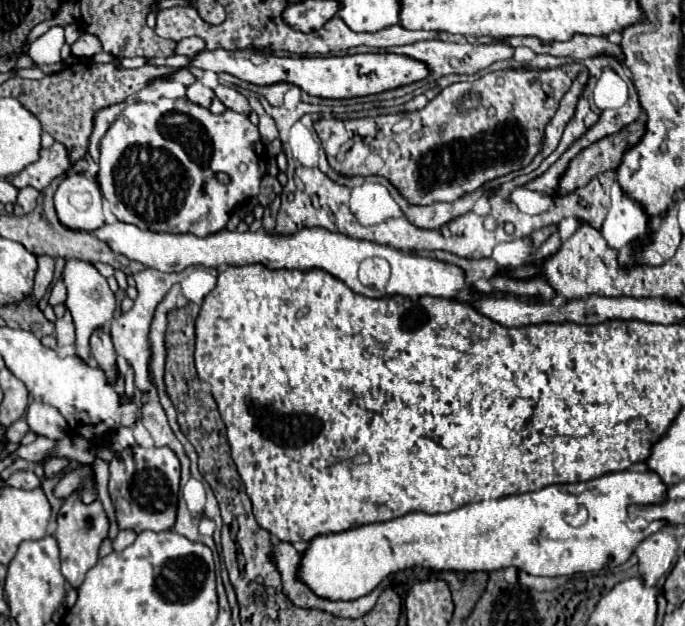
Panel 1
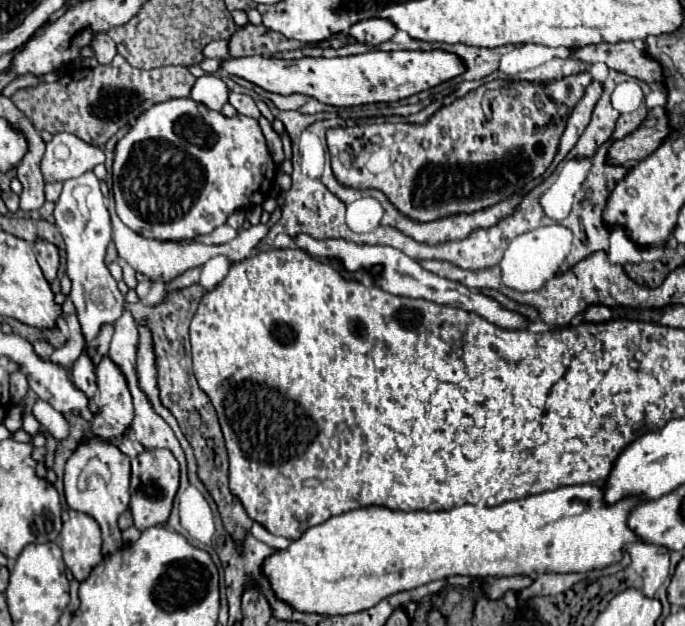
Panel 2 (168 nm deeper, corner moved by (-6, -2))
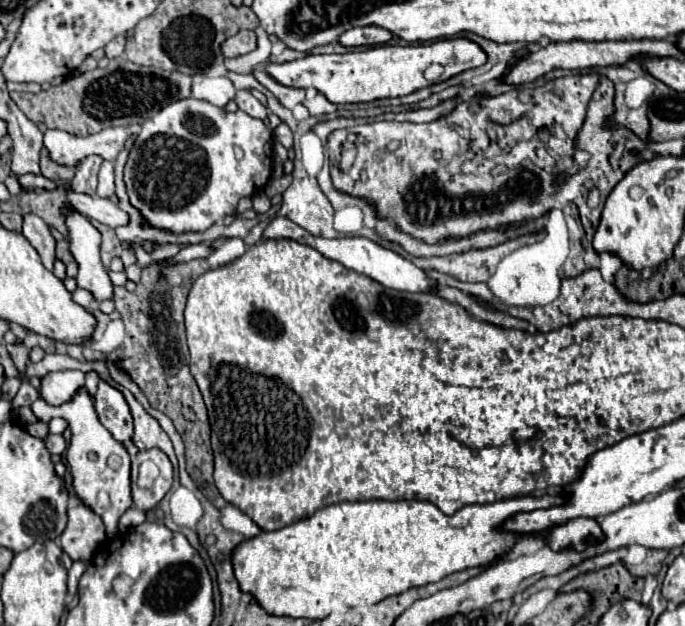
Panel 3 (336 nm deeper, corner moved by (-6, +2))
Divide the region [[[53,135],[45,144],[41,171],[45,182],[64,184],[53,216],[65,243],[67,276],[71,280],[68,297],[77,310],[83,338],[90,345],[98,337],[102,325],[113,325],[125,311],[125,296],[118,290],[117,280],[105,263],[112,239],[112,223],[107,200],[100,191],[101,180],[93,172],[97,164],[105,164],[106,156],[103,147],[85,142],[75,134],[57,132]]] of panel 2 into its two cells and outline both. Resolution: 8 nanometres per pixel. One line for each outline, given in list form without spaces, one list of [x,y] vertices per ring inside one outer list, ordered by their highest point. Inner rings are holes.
[[[69,132],[53,133],[52,140],[45,144],[45,151],[41,161],[41,171],[45,182],[66,182],[78,178],[85,172],[93,171],[97,164],[105,164],[106,156],[103,147],[85,142],[75,134]]]
[[[93,171],[66,180],[53,211],[55,226],[65,243],[67,276],[71,280],[68,297],[77,310],[81,332],[88,345],[94,343],[102,325],[113,325],[125,311],[125,296],[118,290],[117,280],[105,263],[112,239],[112,223],[100,181]]]

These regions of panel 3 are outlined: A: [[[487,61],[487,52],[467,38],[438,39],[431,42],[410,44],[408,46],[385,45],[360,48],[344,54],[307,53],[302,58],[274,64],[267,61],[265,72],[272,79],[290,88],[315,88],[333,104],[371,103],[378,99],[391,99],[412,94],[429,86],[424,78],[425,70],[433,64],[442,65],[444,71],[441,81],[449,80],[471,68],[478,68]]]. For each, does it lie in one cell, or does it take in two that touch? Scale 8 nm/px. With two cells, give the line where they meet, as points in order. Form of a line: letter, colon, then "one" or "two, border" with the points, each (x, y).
A: one

